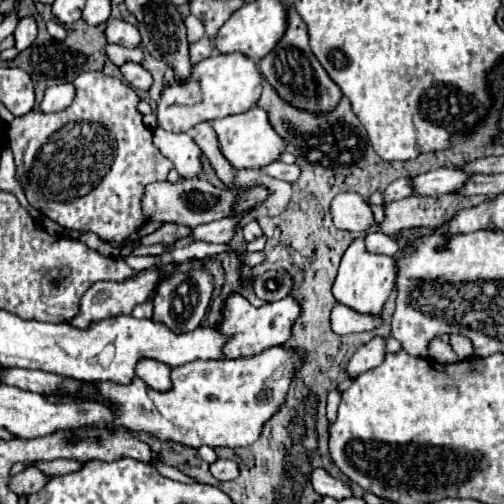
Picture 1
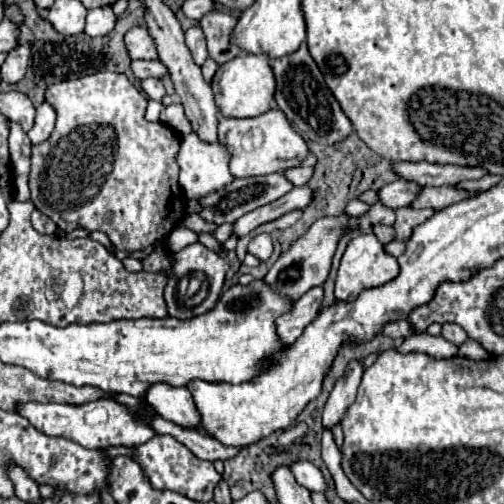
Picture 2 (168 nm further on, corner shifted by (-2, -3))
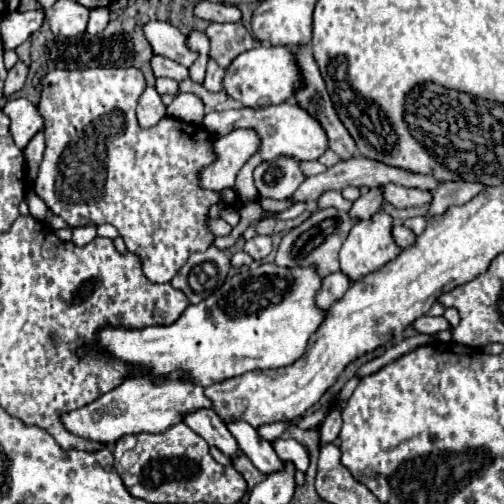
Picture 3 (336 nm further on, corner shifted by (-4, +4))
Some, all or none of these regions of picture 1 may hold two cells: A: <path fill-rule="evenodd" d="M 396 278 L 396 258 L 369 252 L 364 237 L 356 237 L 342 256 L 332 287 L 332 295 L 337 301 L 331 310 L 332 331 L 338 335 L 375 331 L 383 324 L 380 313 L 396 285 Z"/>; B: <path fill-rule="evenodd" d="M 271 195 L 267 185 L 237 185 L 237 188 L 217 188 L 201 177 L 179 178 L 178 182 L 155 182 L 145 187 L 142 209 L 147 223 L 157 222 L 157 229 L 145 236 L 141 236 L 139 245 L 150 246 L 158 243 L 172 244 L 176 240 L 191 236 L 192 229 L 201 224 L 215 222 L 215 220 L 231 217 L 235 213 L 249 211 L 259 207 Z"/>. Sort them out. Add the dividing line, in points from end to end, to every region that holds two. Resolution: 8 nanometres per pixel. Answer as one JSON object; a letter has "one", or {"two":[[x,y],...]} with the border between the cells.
{"A":{"two":[[337,303],[343,303],[361,313],[379,315]]},"B":{"two":[[160,224],[163,222],[175,222],[189,225],[192,228]]}}

